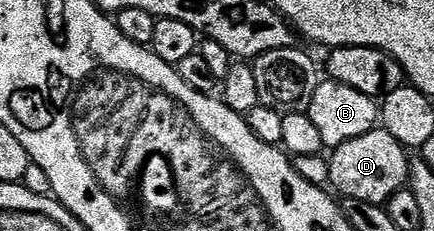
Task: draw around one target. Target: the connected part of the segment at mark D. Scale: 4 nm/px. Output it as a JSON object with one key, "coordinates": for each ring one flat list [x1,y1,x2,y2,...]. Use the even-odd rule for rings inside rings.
{"coordinates":[[378,125,363,133,363,137,351,137,351,141,343,141,343,145,332,148,328,156,328,186,338,196,346,199,384,205,396,191,402,190,408,184,410,158,410,152,405,146,395,141,391,133]]}

